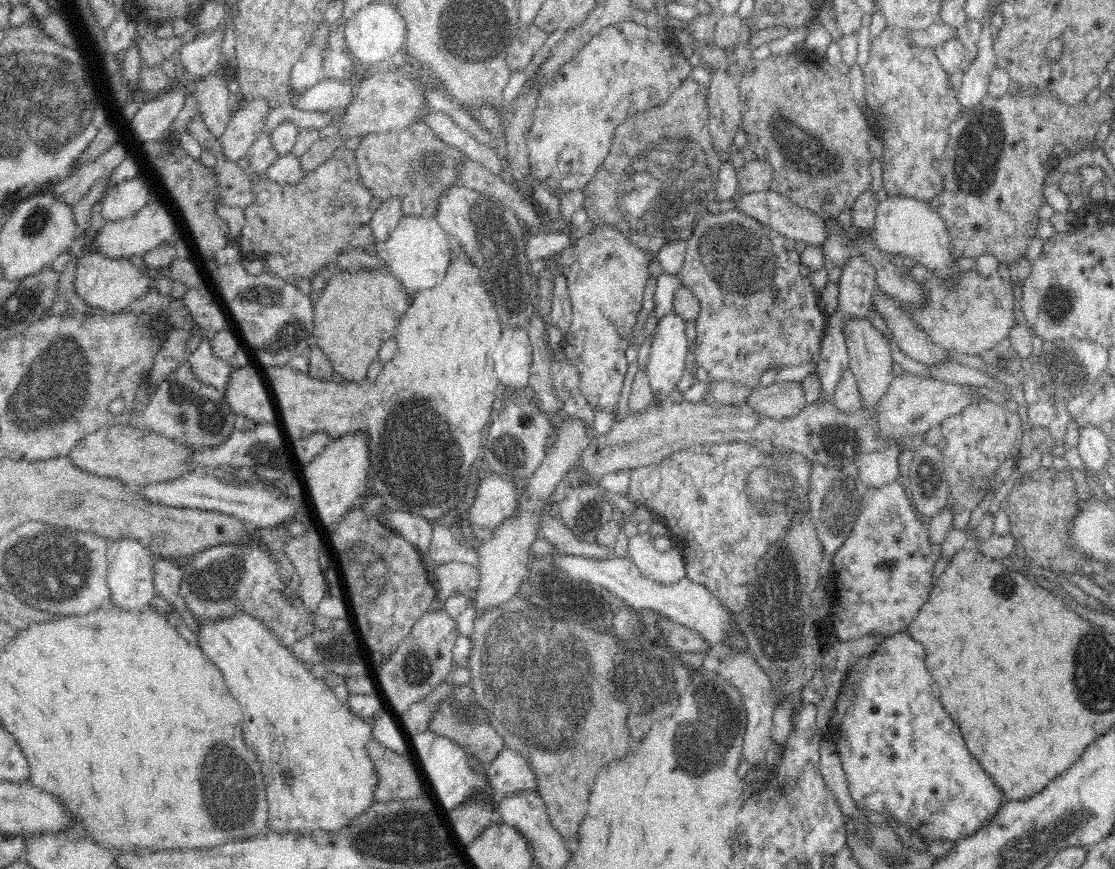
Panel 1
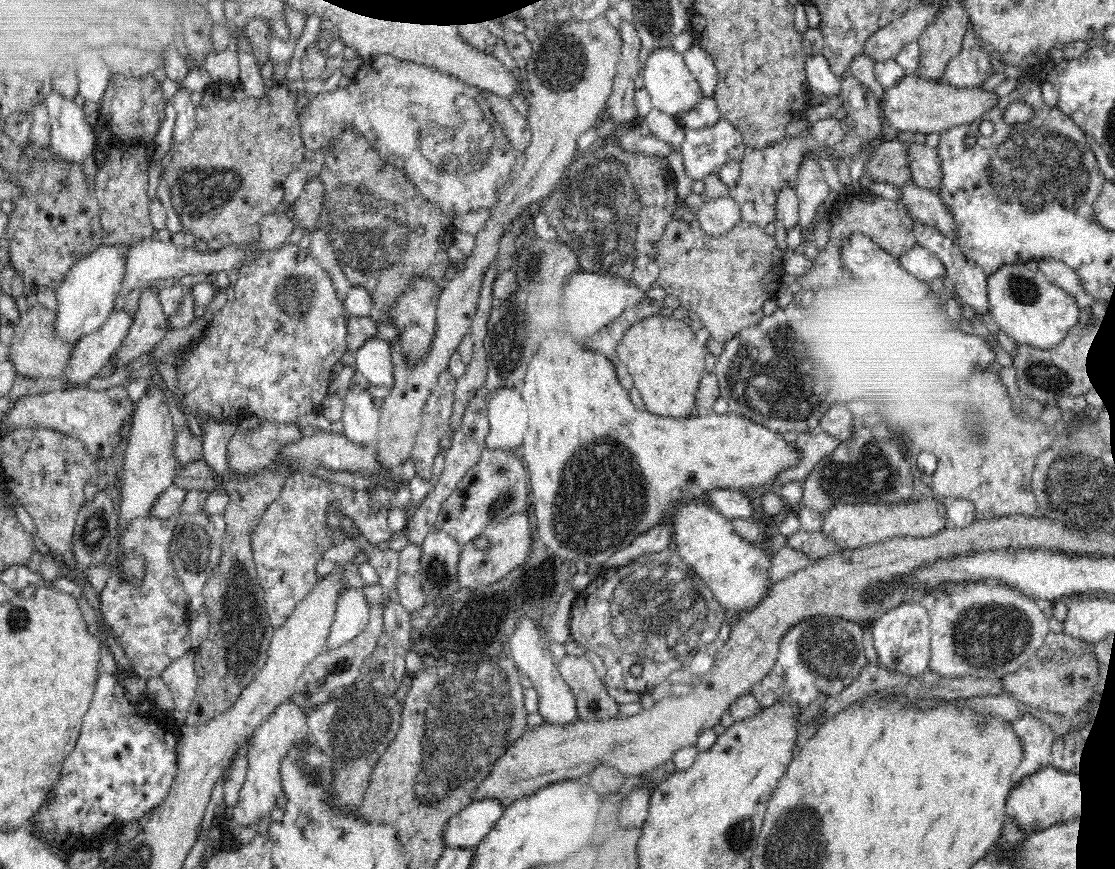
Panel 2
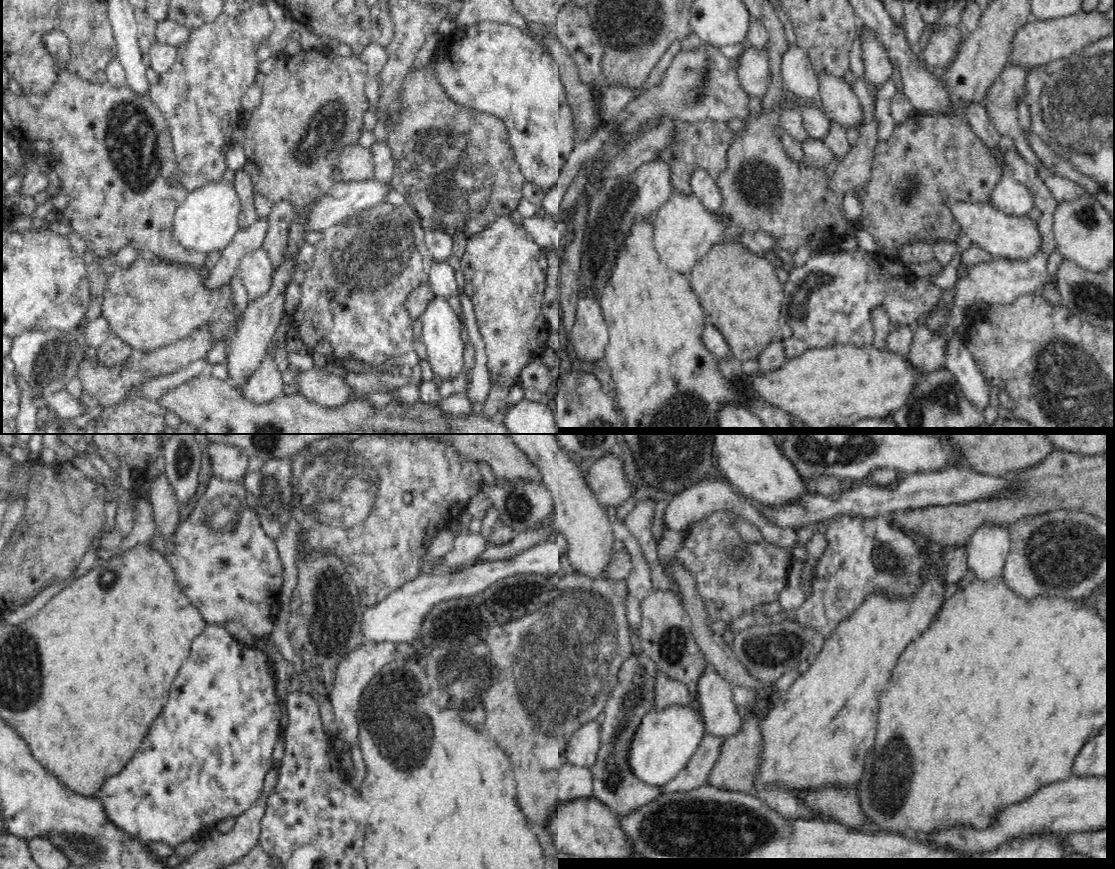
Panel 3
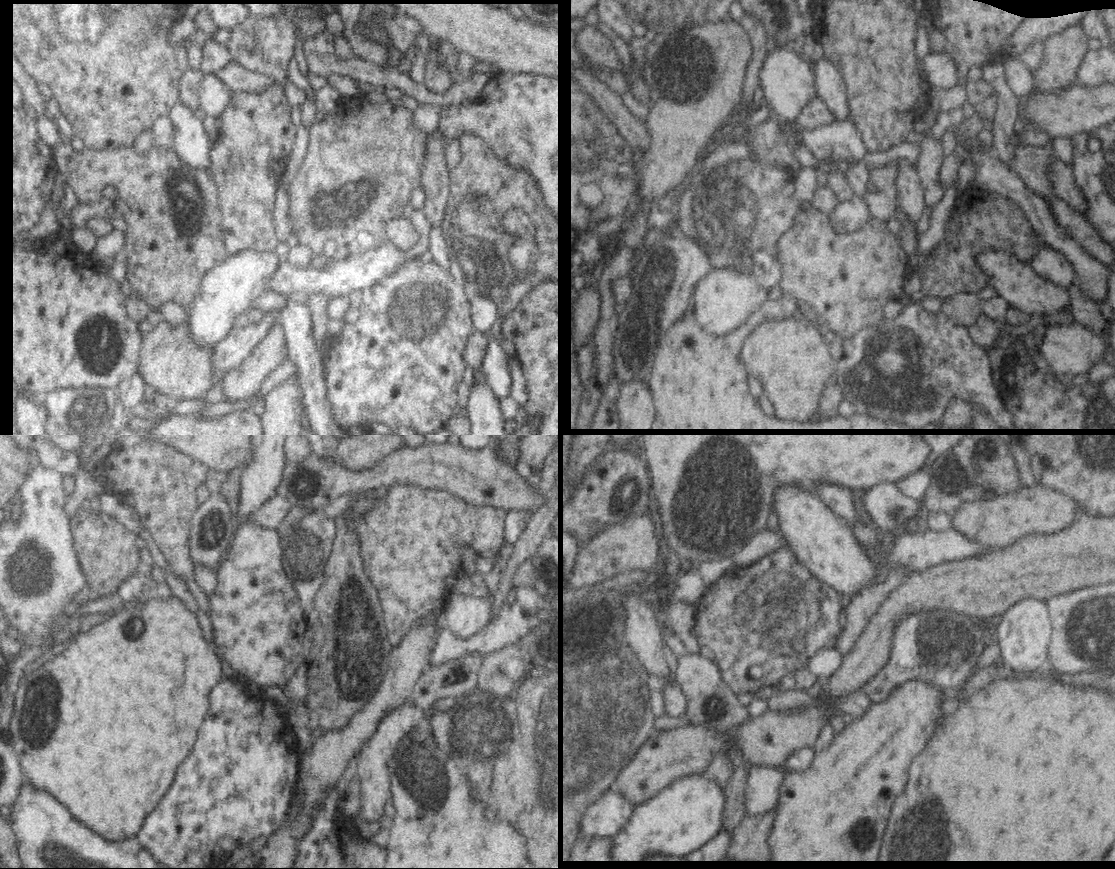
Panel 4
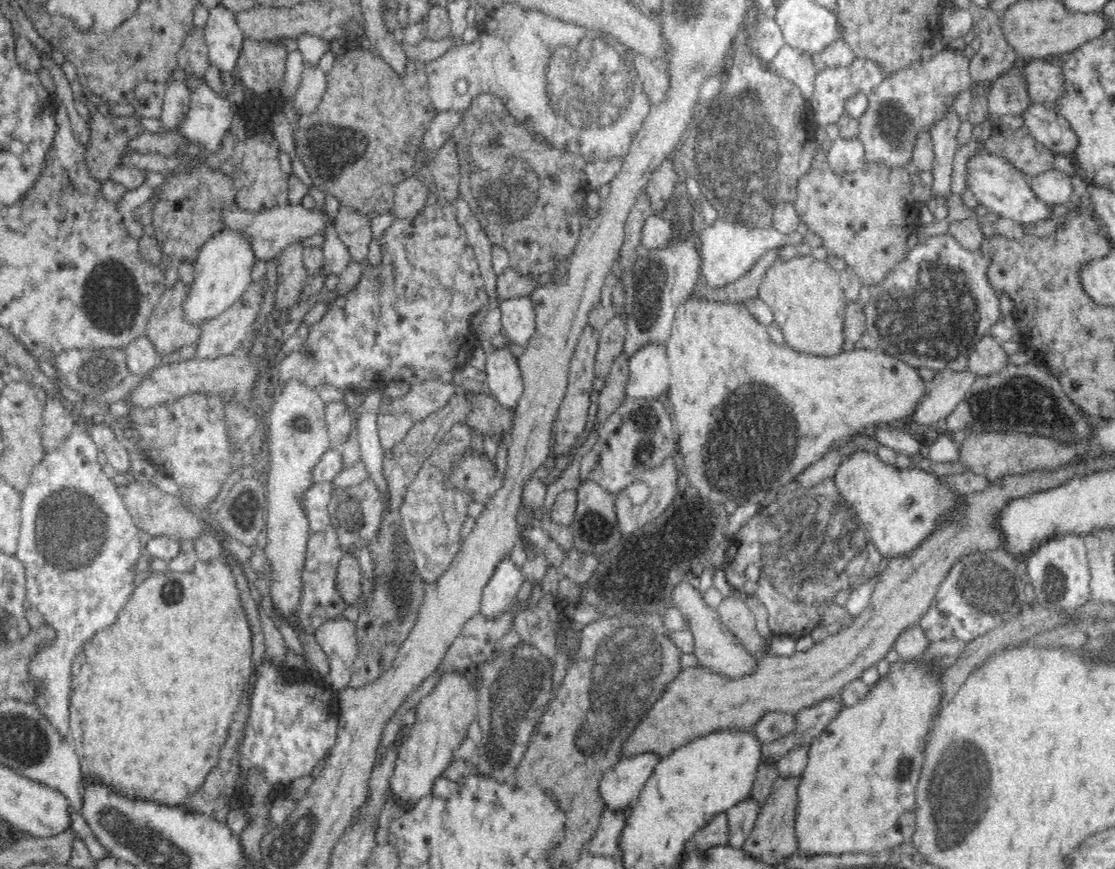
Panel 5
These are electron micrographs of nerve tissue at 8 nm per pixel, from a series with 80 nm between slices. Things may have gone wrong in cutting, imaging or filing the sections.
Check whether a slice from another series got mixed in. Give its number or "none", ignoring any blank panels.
none

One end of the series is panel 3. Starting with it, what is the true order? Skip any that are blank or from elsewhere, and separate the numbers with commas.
3, 1, 4, 2, 5

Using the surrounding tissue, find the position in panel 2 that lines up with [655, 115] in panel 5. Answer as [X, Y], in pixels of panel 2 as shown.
[523, 171]

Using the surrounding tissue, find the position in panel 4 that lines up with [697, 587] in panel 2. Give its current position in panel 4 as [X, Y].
[816, 589]

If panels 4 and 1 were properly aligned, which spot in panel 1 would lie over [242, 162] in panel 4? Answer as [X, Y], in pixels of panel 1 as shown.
[918, 118]

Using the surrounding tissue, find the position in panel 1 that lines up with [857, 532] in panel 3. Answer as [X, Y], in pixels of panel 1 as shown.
[262, 537]

